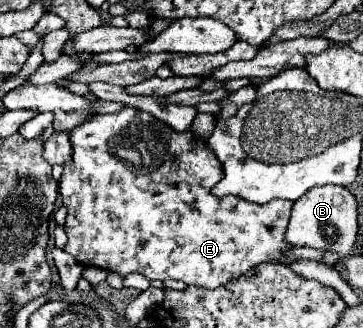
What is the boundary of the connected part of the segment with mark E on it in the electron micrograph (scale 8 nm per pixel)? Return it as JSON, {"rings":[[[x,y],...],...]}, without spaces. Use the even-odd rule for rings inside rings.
{"rings":[[[126,108],[118,114],[100,114],[100,116],[92,116],[92,118],[84,120],[70,132],[70,144],[74,150],[74,154],[72,154],[74,162],[64,166],[60,186],[58,186],[62,202],[68,208],[68,216],[66,216],[66,224],[64,224],[68,242],[64,246],[64,252],[74,256],[82,266],[98,266],[108,272],[116,272],[120,276],[126,276],[130,272],[142,272],[148,280],[162,280],[162,282],[164,280],[182,280],[186,284],[194,284],[194,286],[202,286],[202,288],[218,288],[232,278],[250,274],[252,266],[256,266],[256,264],[278,260],[278,254],[282,250],[290,248],[290,244],[284,242],[284,230],[288,226],[288,216],[290,216],[290,202],[270,202],[270,204],[260,206],[260,204],[252,204],[252,202],[246,202],[236,196],[212,194],[210,190],[214,188],[214,184],[220,182],[220,176],[224,176],[222,166],[216,160],[216,156],[212,156],[212,152],[206,148],[206,144],[194,142],[194,136],[190,130],[186,130],[184,134],[178,134],[172,128],[168,128],[164,122],[152,118],[146,112],[136,110],[136,108]]]}

